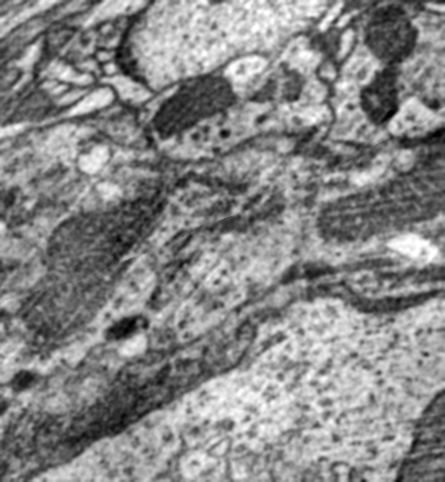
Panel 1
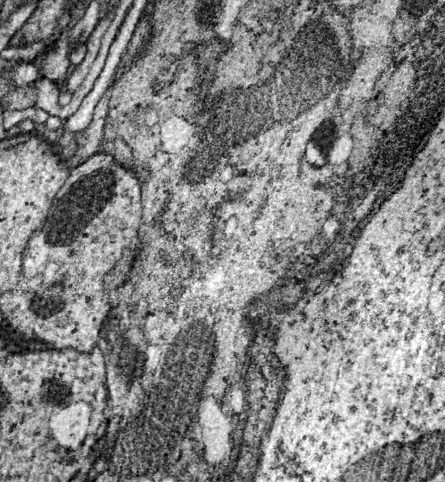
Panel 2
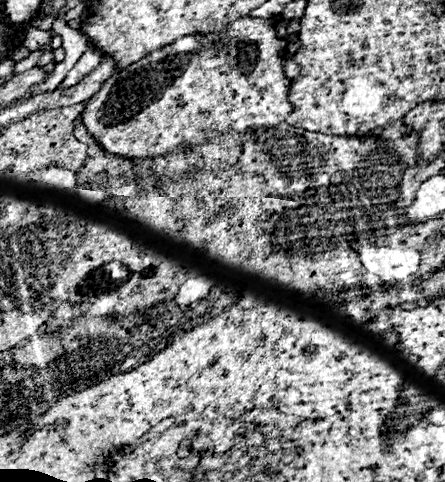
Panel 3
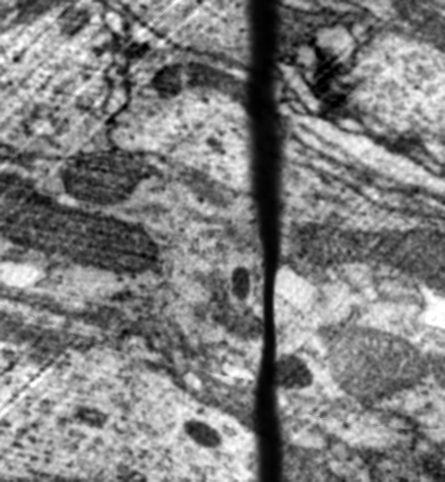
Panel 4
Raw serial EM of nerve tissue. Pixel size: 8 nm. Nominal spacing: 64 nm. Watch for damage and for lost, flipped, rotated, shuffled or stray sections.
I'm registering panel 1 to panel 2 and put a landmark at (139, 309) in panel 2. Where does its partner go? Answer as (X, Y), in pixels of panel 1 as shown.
(286, 175)

